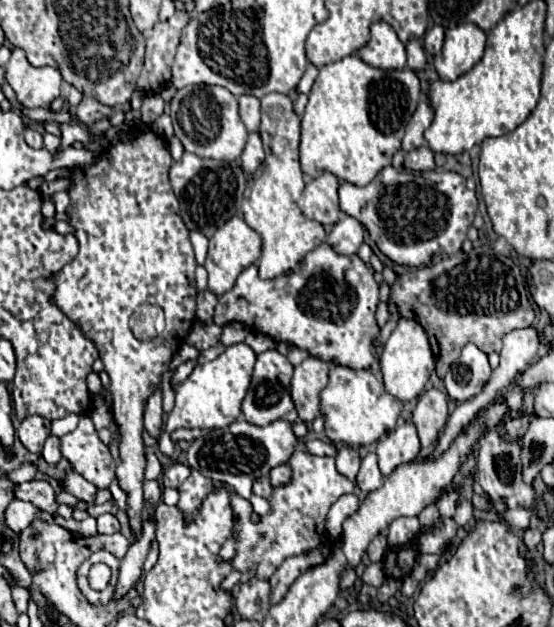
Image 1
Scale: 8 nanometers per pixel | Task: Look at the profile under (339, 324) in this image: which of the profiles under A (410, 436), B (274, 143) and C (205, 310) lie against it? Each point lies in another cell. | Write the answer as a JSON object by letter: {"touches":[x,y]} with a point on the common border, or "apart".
{"A":"apart","B":{"touches":[290,270]},"C":{"touches":[214,309]}}

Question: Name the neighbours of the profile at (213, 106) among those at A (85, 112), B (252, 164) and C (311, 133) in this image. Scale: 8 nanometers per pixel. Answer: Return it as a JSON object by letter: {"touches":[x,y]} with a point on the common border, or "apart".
{"A":"apart","B":{"touches":[244,146]},"C":"apart"}

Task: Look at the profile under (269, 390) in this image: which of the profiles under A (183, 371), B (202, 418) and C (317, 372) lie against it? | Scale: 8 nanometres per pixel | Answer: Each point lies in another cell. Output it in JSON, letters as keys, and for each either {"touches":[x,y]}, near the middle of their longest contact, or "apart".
{"A":"apart","B":{"touches":[249,386]},"C":{"touches":[290,388]}}

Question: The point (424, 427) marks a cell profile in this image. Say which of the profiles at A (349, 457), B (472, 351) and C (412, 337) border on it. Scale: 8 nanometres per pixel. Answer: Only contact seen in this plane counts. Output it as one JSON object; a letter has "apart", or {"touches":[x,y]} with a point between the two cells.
{"A":"apart","B":{"touches":[448,396]},"C":{"touches":[421,393]}}

